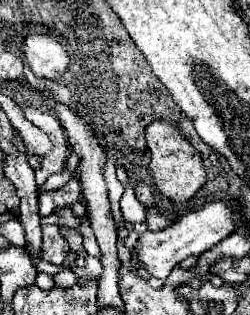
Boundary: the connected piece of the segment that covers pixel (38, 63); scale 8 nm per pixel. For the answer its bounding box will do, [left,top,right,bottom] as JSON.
[22,34,68,80]

